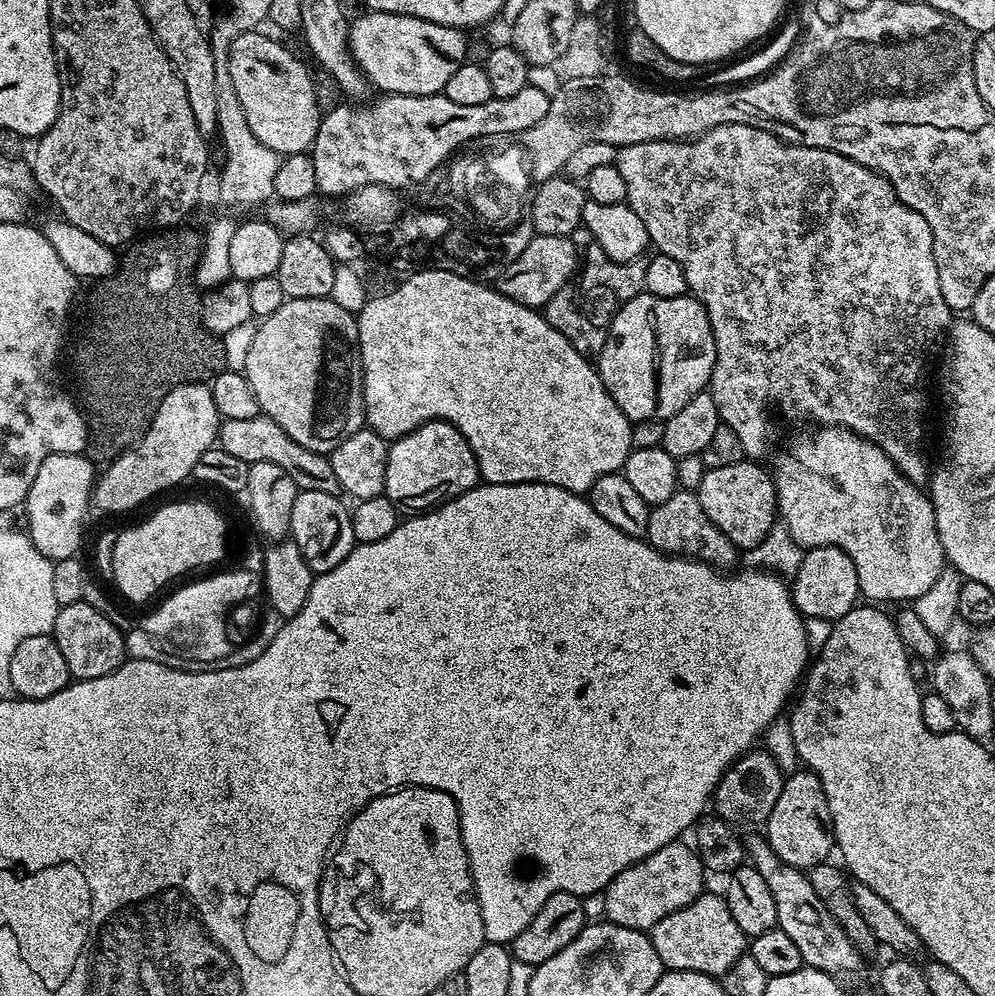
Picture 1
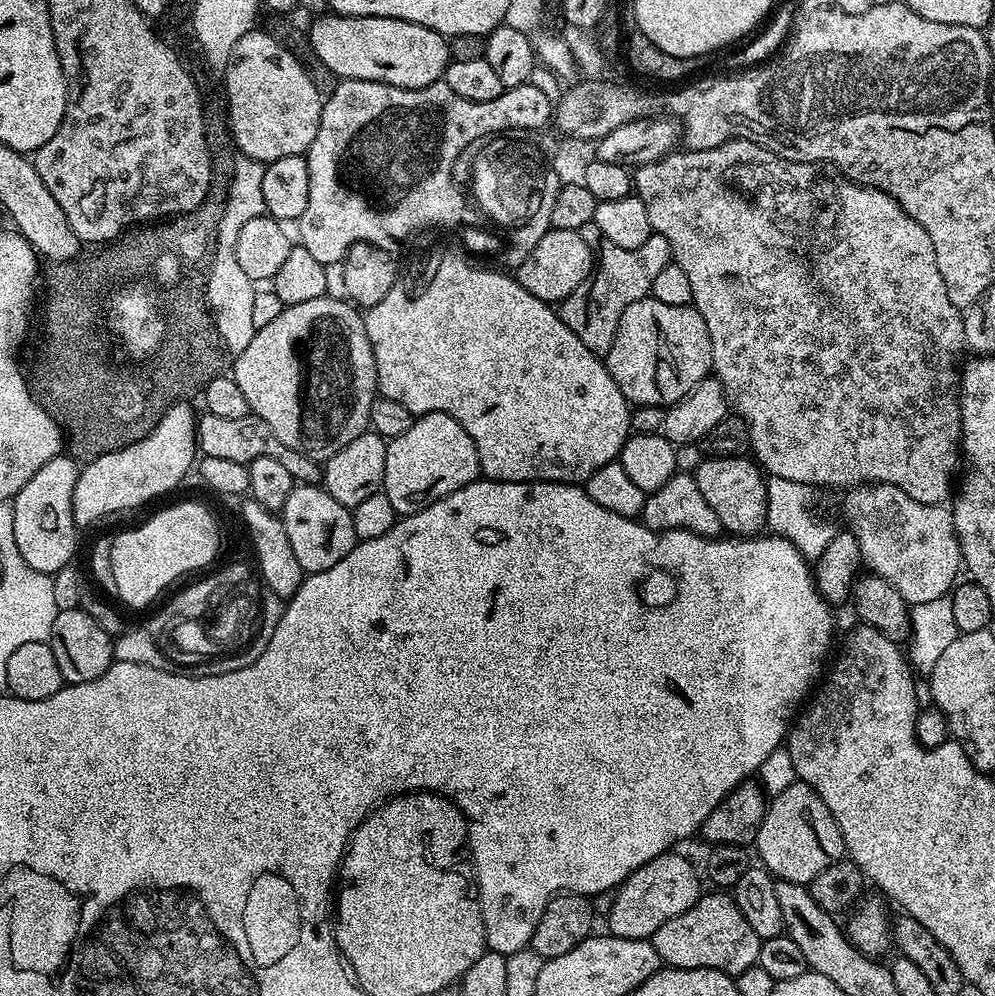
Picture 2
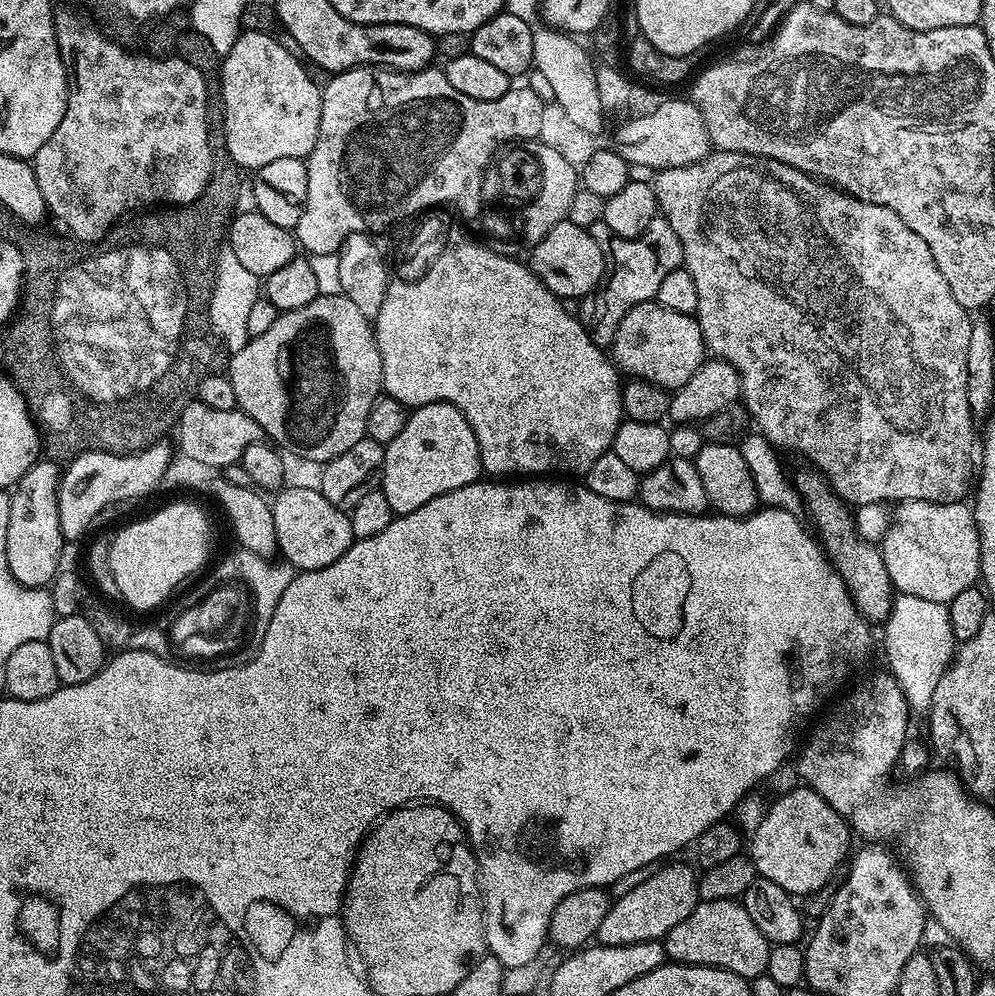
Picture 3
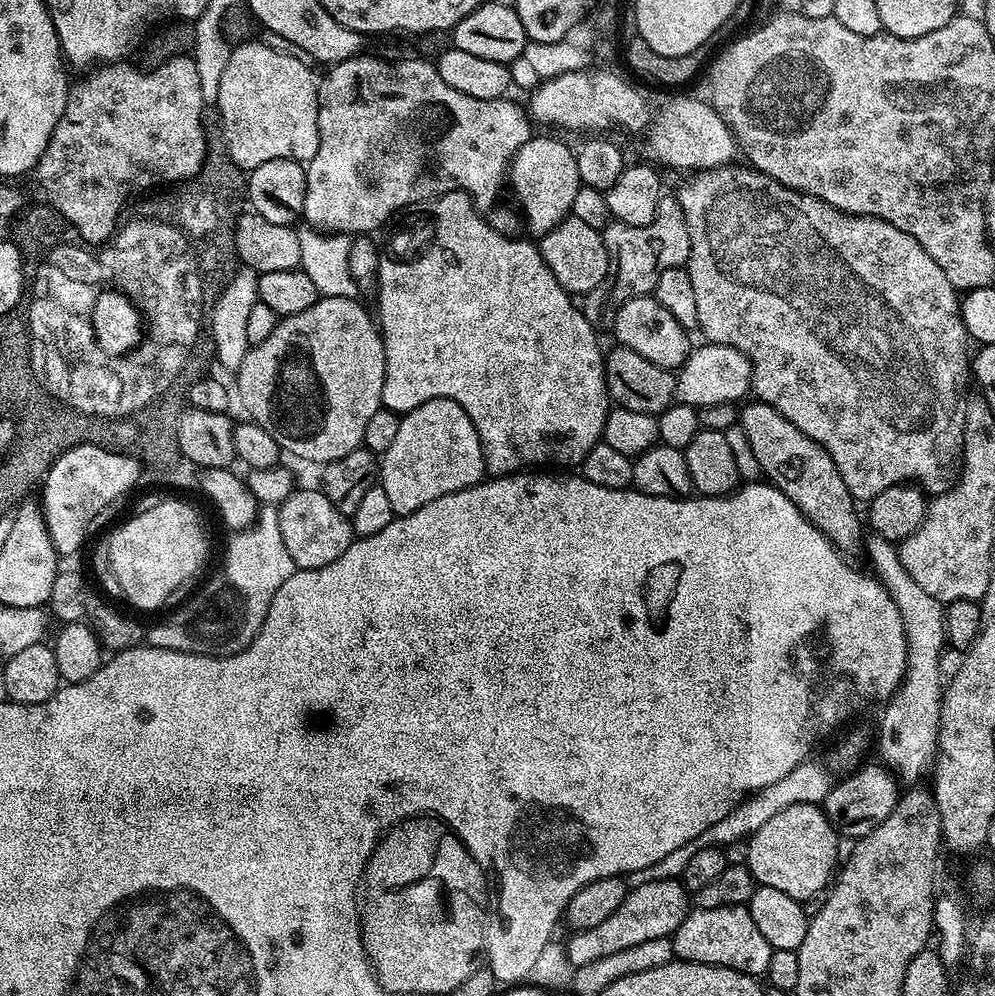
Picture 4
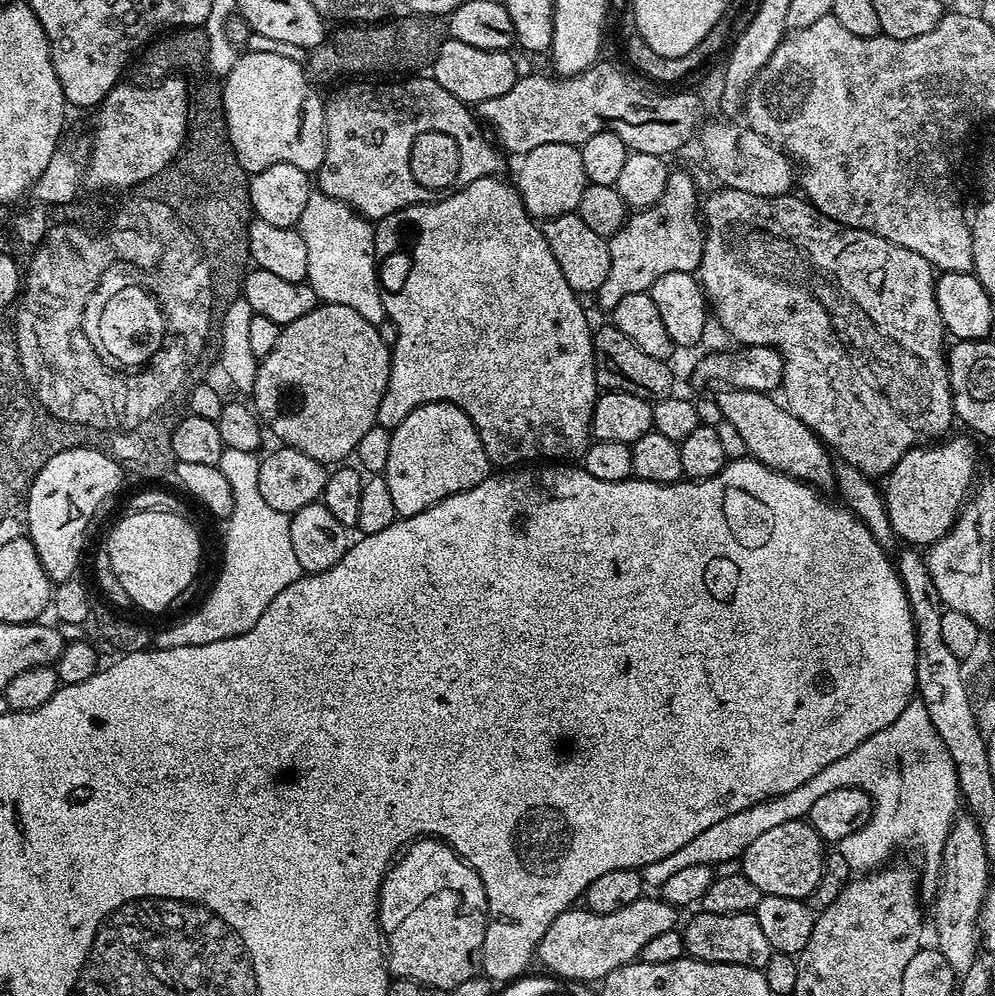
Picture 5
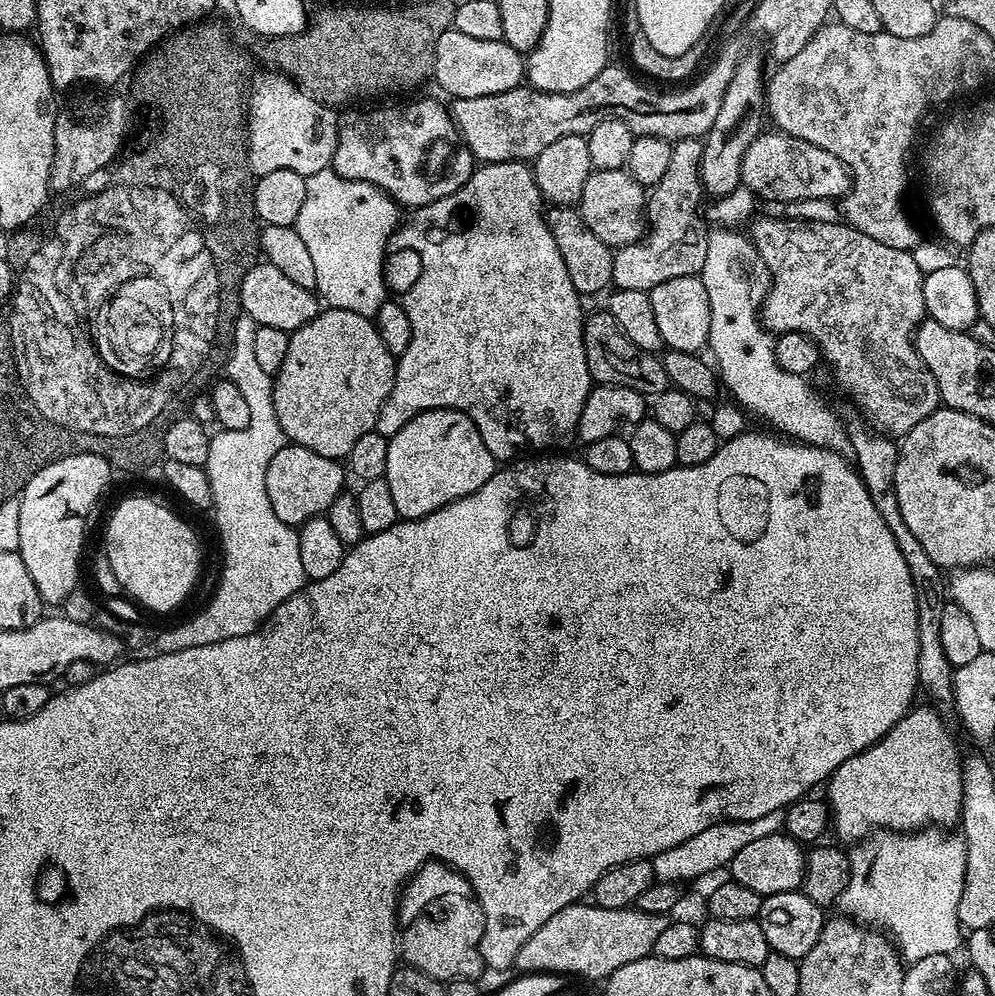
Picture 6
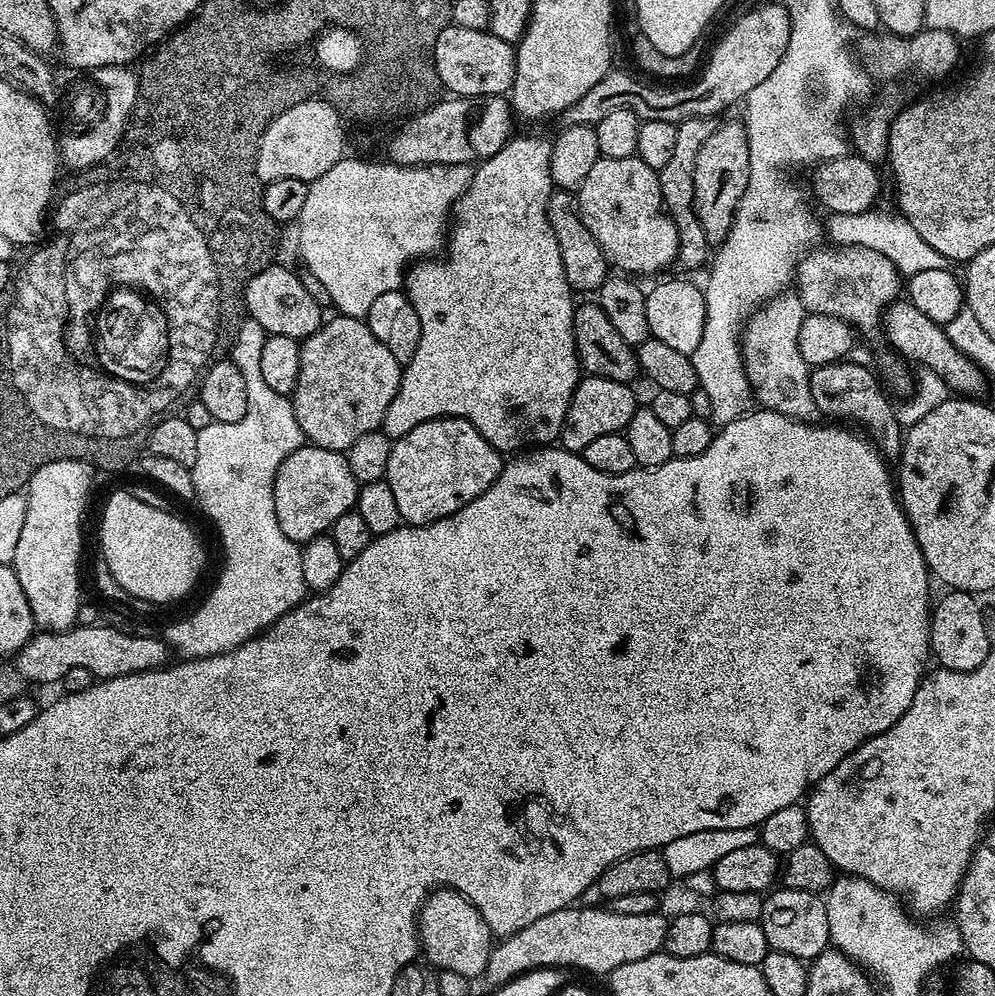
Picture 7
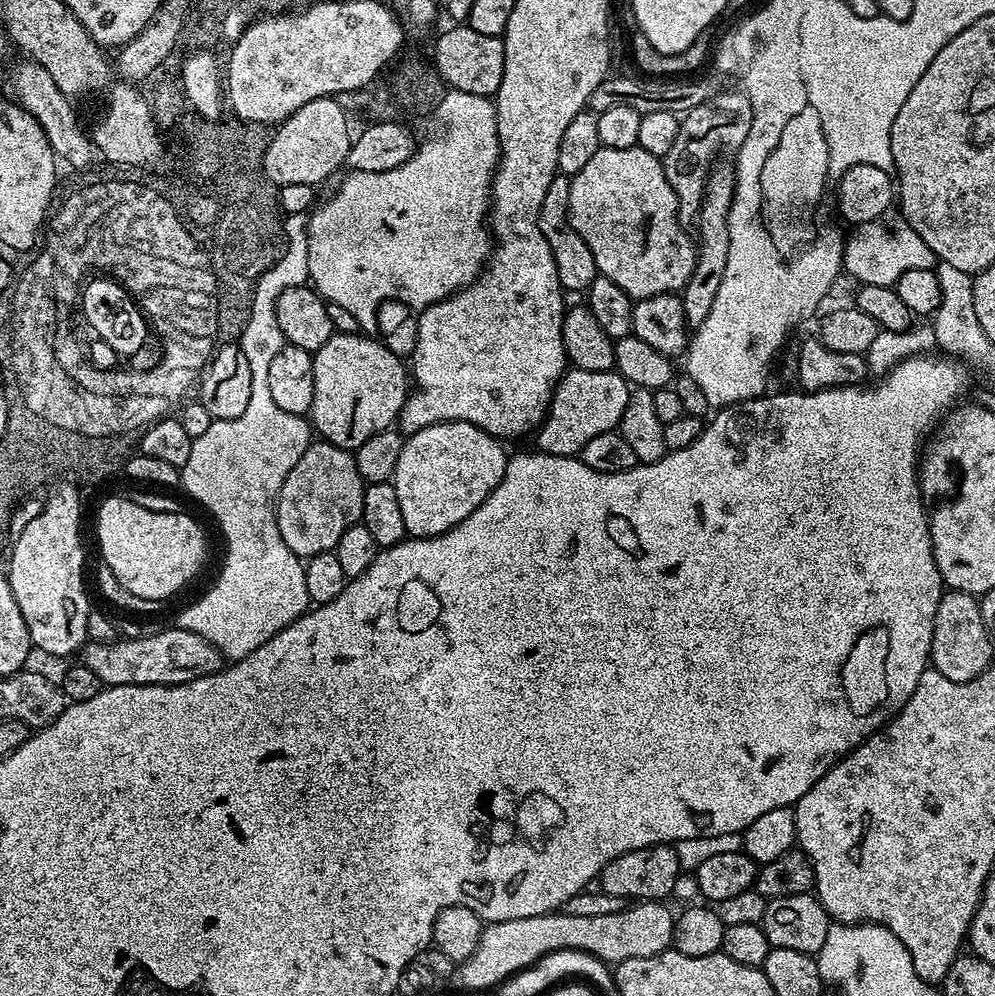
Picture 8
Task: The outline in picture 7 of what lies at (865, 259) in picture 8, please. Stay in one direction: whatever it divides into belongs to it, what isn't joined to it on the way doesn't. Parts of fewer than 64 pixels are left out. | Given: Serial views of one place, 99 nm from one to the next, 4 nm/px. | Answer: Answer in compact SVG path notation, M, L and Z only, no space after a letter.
M869 210L862 214L838 214L829 213L824 220L824 232L830 236L831 243L844 247L846 245L862 246L864 249L875 250L880 254L886 254L886 258L899 269L905 277L913 276L919 271L940 270L950 266L947 258L938 253L934 246L929 246L918 235L918 230L910 225L908 219L900 213L876 212Z

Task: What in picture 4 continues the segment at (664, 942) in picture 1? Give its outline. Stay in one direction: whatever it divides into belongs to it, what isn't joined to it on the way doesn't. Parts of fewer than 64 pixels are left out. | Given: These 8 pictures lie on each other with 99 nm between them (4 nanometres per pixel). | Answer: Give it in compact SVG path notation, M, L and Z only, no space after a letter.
M722 906L714 910L693 907L670 939L677 960L722 966L757 978L767 973L774 951L744 906Z

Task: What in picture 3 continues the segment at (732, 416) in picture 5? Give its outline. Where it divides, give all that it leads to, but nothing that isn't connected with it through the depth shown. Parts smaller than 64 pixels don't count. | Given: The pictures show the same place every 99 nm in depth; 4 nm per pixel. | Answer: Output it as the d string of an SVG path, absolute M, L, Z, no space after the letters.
M804 466L804 469L794 476L794 483L803 507L805 509L808 507L808 512L812 515L811 527L814 529L814 535L820 541L825 556L842 578L856 609L869 622L887 621L892 610L894 589L890 582L890 574L886 574L886 562L882 558L879 547L873 541L863 540L858 535L853 509L819 472Z

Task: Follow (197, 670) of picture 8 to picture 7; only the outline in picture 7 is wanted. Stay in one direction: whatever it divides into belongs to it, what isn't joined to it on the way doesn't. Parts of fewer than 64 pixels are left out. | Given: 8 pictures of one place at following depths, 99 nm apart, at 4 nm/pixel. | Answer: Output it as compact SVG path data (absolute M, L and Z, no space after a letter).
M104 622L82 624L67 628L65 632L37 631L14 657L16 673L25 682L55 685L74 666L90 670L94 678L109 680L115 676L149 672L169 663L170 649L159 635L144 636L135 632L123 632L120 628L107 628Z

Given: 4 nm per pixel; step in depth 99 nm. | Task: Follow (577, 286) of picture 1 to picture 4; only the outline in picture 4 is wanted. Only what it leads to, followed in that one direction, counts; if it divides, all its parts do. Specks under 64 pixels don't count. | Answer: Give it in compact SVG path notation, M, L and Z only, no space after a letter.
M661 195L656 211L656 220L650 226L631 228L625 224L609 223L603 229L604 245L608 251L608 273L592 292L583 297L584 316L590 326L597 330L611 329L618 310L630 298L650 296L655 293L658 278L671 268L678 268L688 263L690 254L690 234L682 214L682 206L675 195Z

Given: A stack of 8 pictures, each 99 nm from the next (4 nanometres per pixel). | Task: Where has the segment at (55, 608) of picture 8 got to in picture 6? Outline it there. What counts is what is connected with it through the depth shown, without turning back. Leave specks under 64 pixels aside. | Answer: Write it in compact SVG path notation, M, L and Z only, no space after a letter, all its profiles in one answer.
M76 452L38 470L20 493L18 551L45 605L63 605L65 598L77 588L84 519L91 514L112 475L114 469L106 457L93 452Z

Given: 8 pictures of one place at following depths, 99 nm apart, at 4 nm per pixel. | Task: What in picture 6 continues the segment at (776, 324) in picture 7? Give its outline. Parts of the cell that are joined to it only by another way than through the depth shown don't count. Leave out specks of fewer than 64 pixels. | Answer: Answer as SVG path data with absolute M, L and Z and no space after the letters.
M711 223L706 229L707 236L706 259L700 271L700 281L706 289L706 296L710 301L710 338L708 350L712 352L716 372L721 382L728 388L732 397L745 411L754 412L756 415L770 422L775 431L785 437L795 440L797 443L812 445L815 448L830 449L841 456L853 457L853 447L847 432L845 421L840 420L834 411L828 410L812 394L808 380L800 375L791 374L785 368L777 366L775 339L764 328L759 319L759 313L763 307L764 299L772 287L772 275L765 259L758 254L758 250L752 244L747 235L740 235L735 229Z

